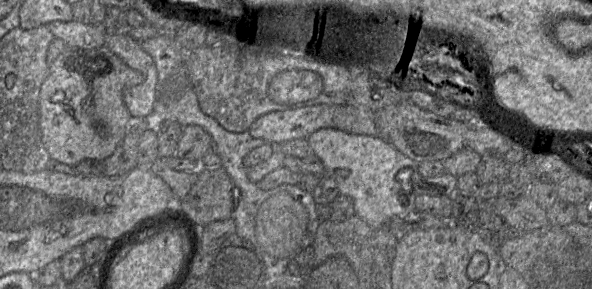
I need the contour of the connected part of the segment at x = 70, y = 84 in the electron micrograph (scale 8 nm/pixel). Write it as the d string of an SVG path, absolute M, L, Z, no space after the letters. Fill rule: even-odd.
M105 45L91 50L68 48L49 66L48 75L39 92L39 130L41 141L51 159L75 166L84 159L102 161L112 155L123 139L132 116L123 101L124 90L141 84L144 75L130 68L120 57ZM83 55L92 55L92 67L83 60Z

